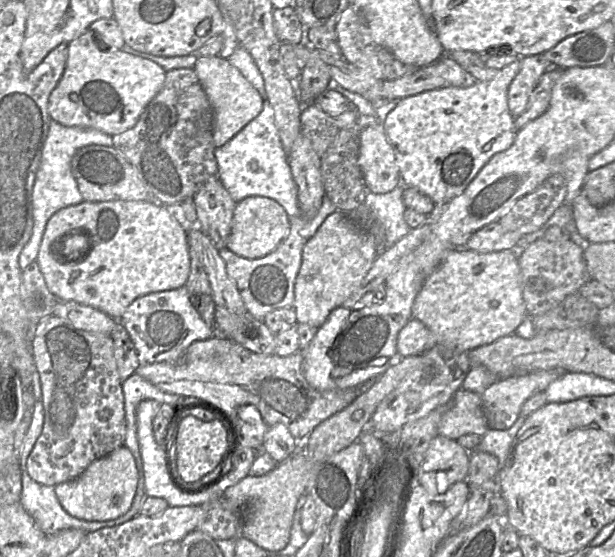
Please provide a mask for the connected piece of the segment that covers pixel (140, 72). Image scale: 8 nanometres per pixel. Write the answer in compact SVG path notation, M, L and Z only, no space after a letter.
M87 29L68 43L65 70L48 99L48 114L51 120L68 127L92 128L110 136L133 128L146 106L162 89L166 71L156 63L121 50L107 50L109 46Z

